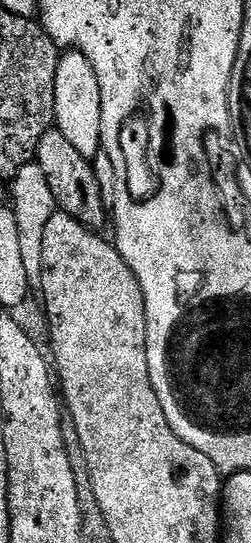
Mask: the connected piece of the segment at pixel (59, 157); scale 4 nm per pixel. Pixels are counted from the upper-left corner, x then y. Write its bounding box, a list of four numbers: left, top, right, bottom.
[35,126,107,230]

